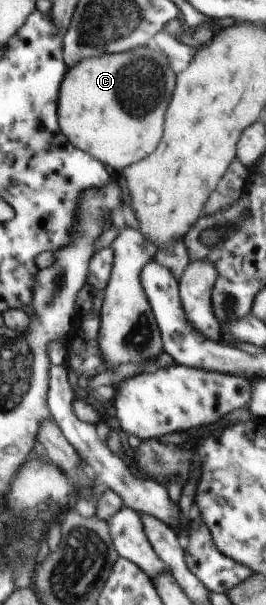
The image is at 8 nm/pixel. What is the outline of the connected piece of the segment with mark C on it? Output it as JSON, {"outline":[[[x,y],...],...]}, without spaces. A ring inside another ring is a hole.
{"outline":[[[138,46],[134,50],[128,50],[126,52],[118,52],[114,54],[102,54],[102,56],[92,56],[92,58],[86,58],[76,64],[76,66],[68,67],[70,74],[66,74],[66,82],[62,82],[62,106],[57,106],[57,118],[62,118],[62,134],[66,134],[66,138],[81,151],[86,151],[88,154],[93,154],[94,158],[105,162],[108,168],[114,169],[117,173],[120,173],[123,169],[128,168],[135,162],[141,161],[142,158],[146,158],[150,153],[158,148],[161,144],[162,138],[165,134],[165,114],[169,110],[170,96],[174,88],[174,72],[170,70],[168,66],[168,60],[166,56],[162,56],[161,52],[152,50],[149,46]]]}

